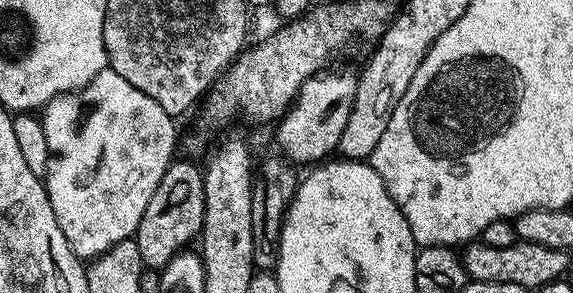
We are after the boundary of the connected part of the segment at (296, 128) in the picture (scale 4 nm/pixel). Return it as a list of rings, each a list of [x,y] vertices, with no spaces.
[[[334,68],[321,70],[312,78],[306,78],[295,101],[274,127],[275,142],[279,145],[278,153],[292,164],[318,164],[334,155],[353,106],[358,79],[358,73],[354,69],[351,71]]]

